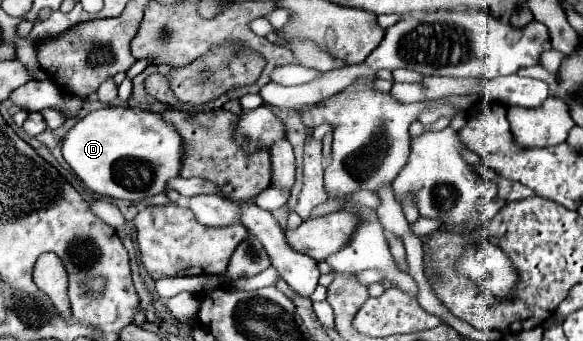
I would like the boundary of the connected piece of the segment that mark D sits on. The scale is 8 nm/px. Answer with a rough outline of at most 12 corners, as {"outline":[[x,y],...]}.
{"outline":[[86,114],[64,160],[96,194],[138,202],[180,176],[162,114]]}

